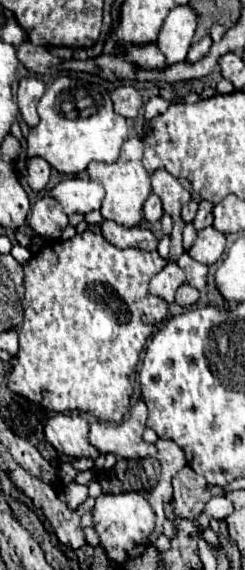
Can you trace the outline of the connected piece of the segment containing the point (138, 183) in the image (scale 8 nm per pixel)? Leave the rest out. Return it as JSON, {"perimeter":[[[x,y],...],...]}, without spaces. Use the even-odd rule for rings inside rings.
{"perimeter":[[[132,137],[122,145],[122,153],[118,157],[116,163],[98,163],[92,161],[86,171],[90,175],[92,181],[102,183],[102,187],[106,189],[106,205],[102,205],[102,217],[116,221],[122,227],[136,227],[142,223],[142,203],[146,201],[146,197],[152,193],[150,187],[150,177],[146,173],[146,169],[142,167],[142,137]]]}

